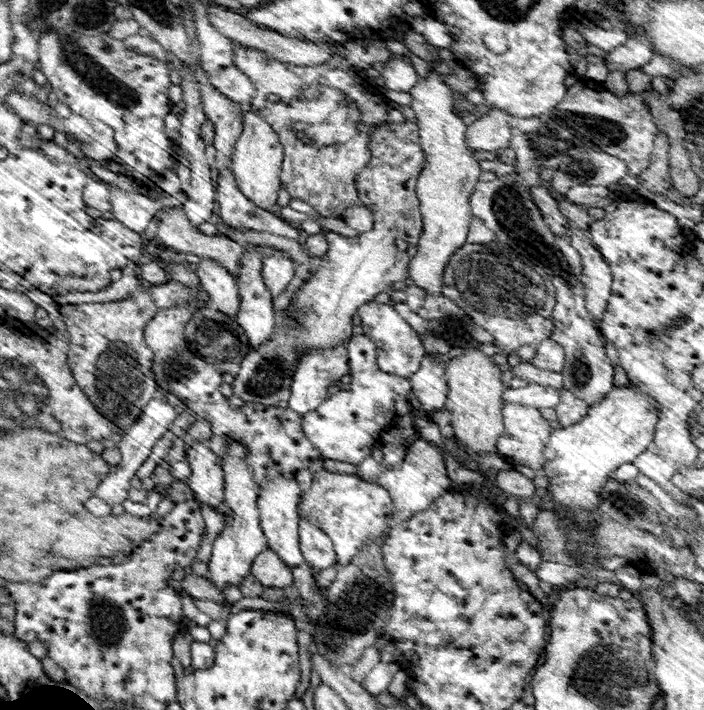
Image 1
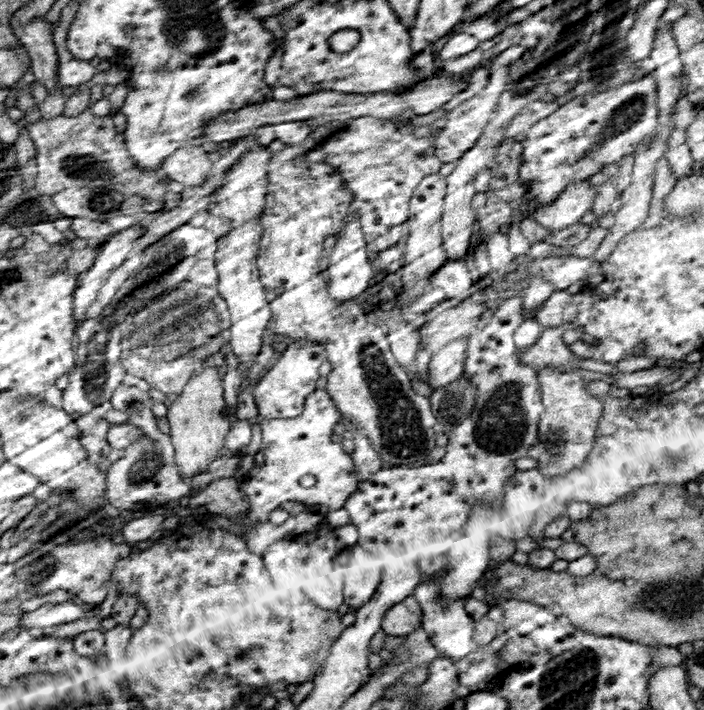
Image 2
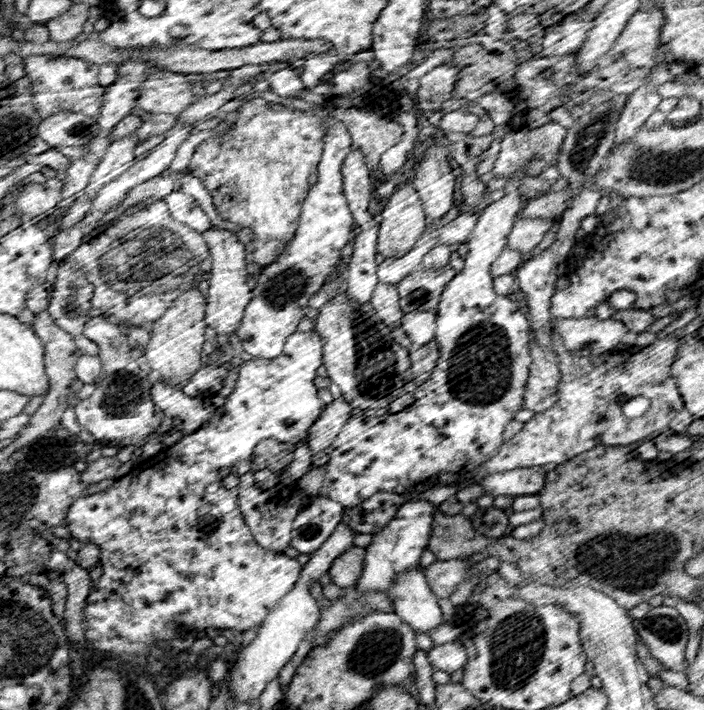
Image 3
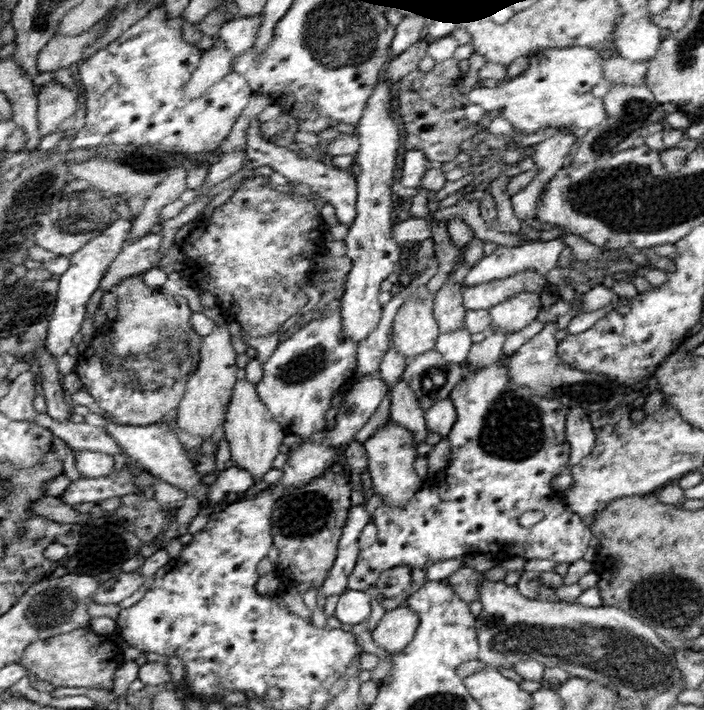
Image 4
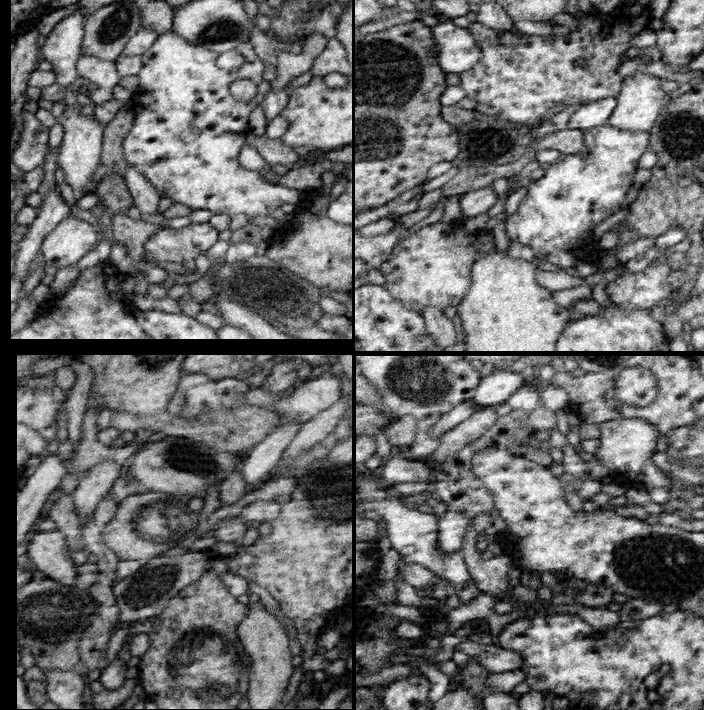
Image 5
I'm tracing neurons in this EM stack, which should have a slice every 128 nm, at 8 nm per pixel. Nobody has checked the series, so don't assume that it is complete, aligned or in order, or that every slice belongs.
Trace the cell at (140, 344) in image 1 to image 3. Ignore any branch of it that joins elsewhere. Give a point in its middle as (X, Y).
(543, 390)

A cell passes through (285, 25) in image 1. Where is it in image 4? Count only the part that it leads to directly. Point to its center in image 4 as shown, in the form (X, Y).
(328, 51)

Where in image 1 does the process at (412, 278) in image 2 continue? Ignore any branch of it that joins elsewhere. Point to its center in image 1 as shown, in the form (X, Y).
(256, 155)

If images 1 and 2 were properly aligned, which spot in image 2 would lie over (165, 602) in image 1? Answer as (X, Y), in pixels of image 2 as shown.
(507, 657)

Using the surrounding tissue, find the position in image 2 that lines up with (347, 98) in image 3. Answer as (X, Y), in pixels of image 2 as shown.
(361, 156)

